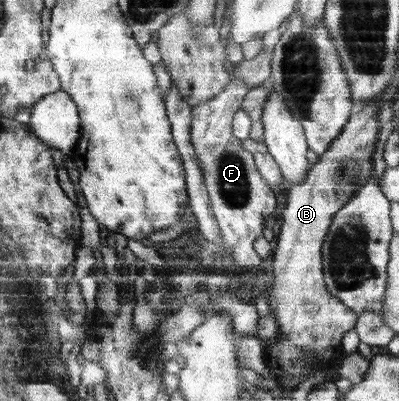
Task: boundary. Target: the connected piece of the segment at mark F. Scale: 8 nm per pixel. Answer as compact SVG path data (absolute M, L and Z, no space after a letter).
M232 78L221 95L213 101L201 102L191 112L191 144L203 167L213 214L226 244L227 252L223 254L231 256L235 264L244 267L263 264L254 242L263 236L267 219L277 210L277 198L271 185L259 172L255 156L244 148L244 142L236 137L233 130L235 114L242 110L250 90L243 80Z

